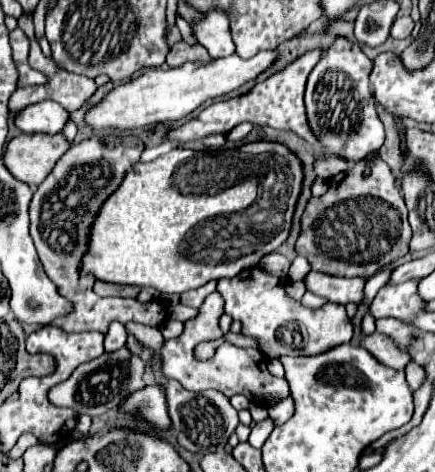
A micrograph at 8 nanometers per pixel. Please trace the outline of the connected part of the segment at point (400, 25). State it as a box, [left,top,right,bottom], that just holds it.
[392,16,414,38]

